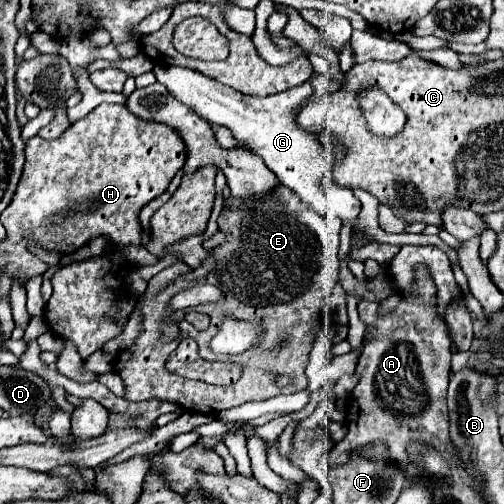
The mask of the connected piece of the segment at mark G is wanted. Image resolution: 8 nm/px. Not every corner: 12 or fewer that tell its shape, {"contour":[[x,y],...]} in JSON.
{"contour":[[186,67],[158,83],[228,127],[304,205],[352,223],[356,195],[328,183],[330,157],[294,121],[312,95],[242,95]]}

